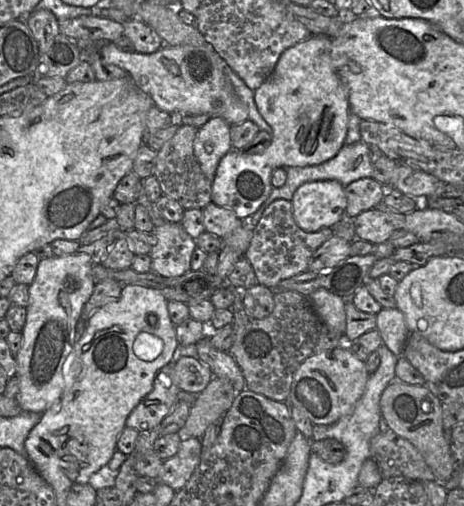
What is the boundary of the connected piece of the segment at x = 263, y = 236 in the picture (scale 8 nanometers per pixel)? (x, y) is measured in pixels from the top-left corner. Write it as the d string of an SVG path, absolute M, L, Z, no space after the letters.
M277 199L265 209L253 228L253 236L244 257L252 265L259 284L275 290L282 280L308 270L313 253L333 235L332 228L322 228L316 232L302 230L294 220L291 201Z

